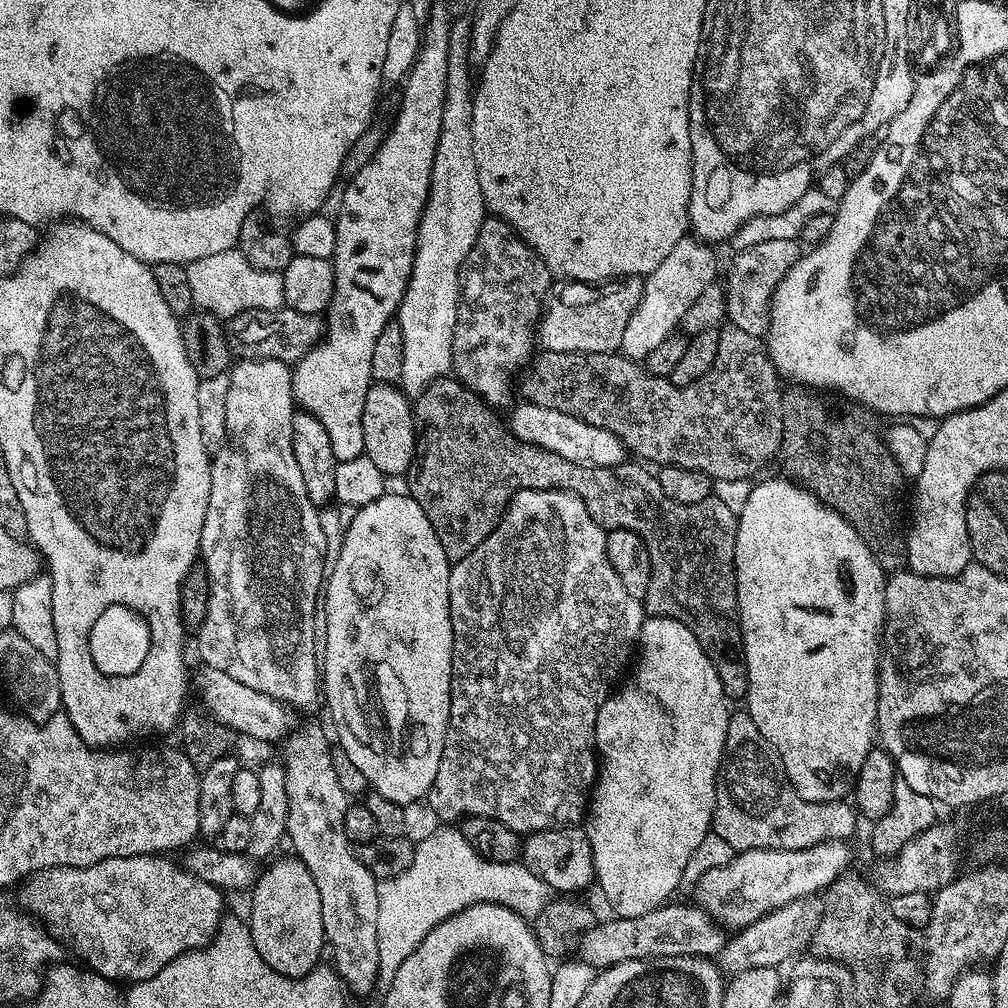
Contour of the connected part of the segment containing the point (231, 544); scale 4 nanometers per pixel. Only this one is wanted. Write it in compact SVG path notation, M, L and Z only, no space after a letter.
M242 360L233 363L228 377L230 391L226 397L226 438L224 446L211 457L212 473L210 474L210 502L206 506L206 522L202 526L199 559L208 571L209 609L206 618L198 630L200 636L200 656L207 667L222 670L230 674L242 686L270 694L282 702L292 705L297 710L308 708L322 696L322 672L318 667L318 601L322 596L322 585L326 580L324 568L324 549L327 546L326 535L319 522L320 513L317 505L310 502L306 494L306 482L302 482L302 470L298 470L298 458L294 458L292 445L292 413L294 397L292 395L293 369L281 360Z

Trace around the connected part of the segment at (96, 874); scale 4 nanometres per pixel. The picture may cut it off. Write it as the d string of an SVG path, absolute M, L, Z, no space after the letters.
M149 854L106 858L88 868L42 870L27 877L26 883L19 889L19 903L53 936L65 941L68 939L73 950L80 952L79 959L93 972L113 982L145 980L174 962L174 958L210 944L226 915L225 893L198 878L177 861L176 864L167 855Z

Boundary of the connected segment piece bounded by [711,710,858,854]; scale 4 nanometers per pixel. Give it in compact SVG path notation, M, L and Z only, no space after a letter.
M733 711L729 715L724 757L720 759L720 774L716 778L716 809L711 831L730 842L733 853L755 848L806 850L810 846L825 844L827 840L848 842L856 832L856 820L855 807L844 800L827 804L803 800L784 773L772 743L758 726L754 726L754 718L750 718L748 711Z

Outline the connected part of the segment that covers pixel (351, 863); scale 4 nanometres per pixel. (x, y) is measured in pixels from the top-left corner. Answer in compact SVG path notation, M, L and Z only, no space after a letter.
M301 723L283 741L284 757L284 781L286 782L286 794L290 802L290 814L288 815L287 839L292 840L291 851L299 856L300 860L310 870L314 883L318 885L316 891L322 897L322 926L324 927L324 939L330 949L330 956L334 961L336 972L349 993L357 992L364 996L378 983L380 975L378 958L378 906L379 890L376 877L358 862L353 845L344 833L344 819L350 803L348 793L342 790L338 782L340 775L334 770L332 761L333 745L328 744L328 736L316 724Z

